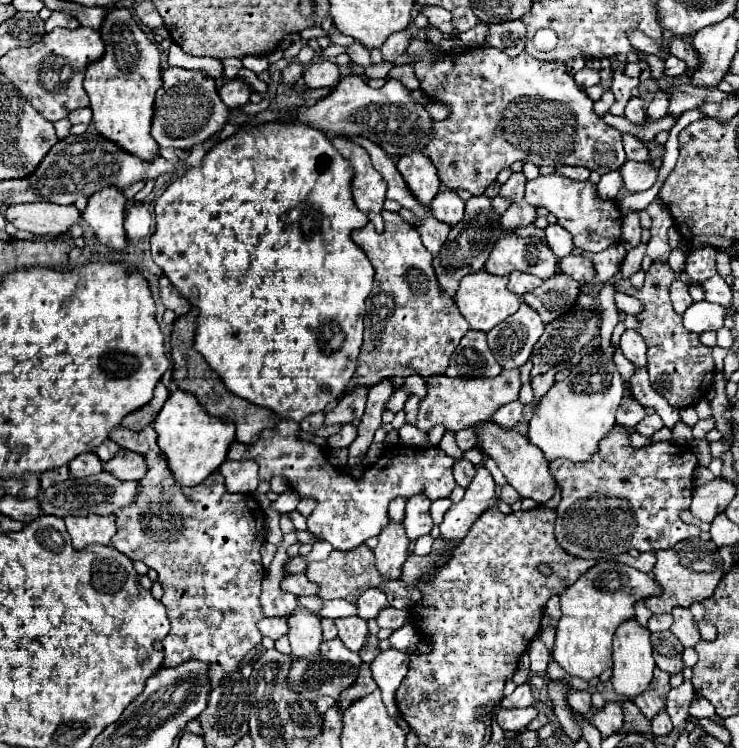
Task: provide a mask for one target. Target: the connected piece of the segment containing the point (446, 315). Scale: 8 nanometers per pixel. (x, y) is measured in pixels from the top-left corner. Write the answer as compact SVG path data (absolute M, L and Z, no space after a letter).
M383 211L383 221L383 233L375 233L373 225L365 225L351 233L351 239L373 263L375 281L373 293L367 297L367 313L363 319L365 339L359 367L347 391L355 385L373 387L385 377L391 377L395 387L401 387L403 379L411 373L421 373L423 379L445 373L455 347L469 331L467 321L457 313L453 301L439 289L431 265L433 255L427 253L417 229L403 221L399 213L391 211Z

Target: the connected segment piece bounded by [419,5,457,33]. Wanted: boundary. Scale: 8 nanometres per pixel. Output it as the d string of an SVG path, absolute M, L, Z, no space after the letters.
M425 5L419 9L419 13L423 13L429 19L429 25L441 29L443 33L457 33L451 25L451 15L443 9L443 7L435 7L435 5Z

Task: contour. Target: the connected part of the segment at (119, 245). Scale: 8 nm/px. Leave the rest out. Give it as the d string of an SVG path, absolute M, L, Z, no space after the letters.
M107 187L89 197L89 205L83 211L83 219L95 231L99 243L111 251L123 251L127 247L127 237L123 229L127 199L119 189Z

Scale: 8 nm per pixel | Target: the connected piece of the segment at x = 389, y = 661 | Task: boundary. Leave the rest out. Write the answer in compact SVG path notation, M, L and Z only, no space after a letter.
M387 649L381 651L377 655L377 659L371 663L371 675L375 679L375 683L379 685L381 693L383 693L383 703L387 707L388 714L398 723L398 725L406 732L409 731L407 722L400 717L397 705L393 701L393 695L397 691L397 687L401 685L405 673L409 667L409 653L403 651L395 651L395 649Z

